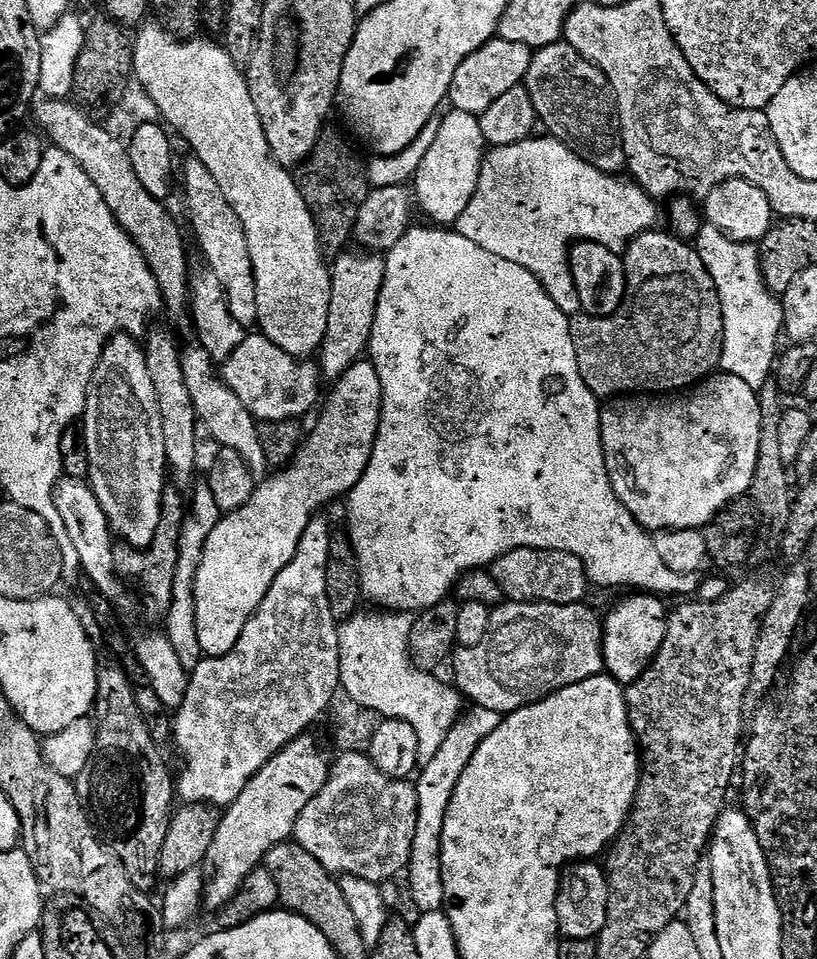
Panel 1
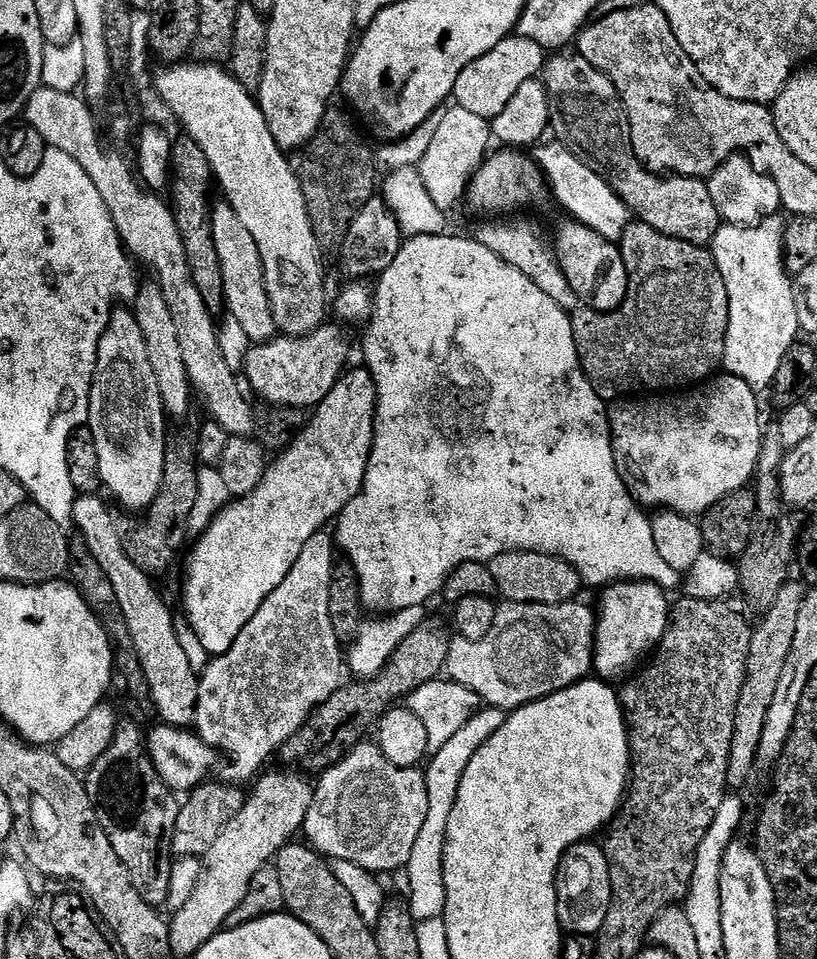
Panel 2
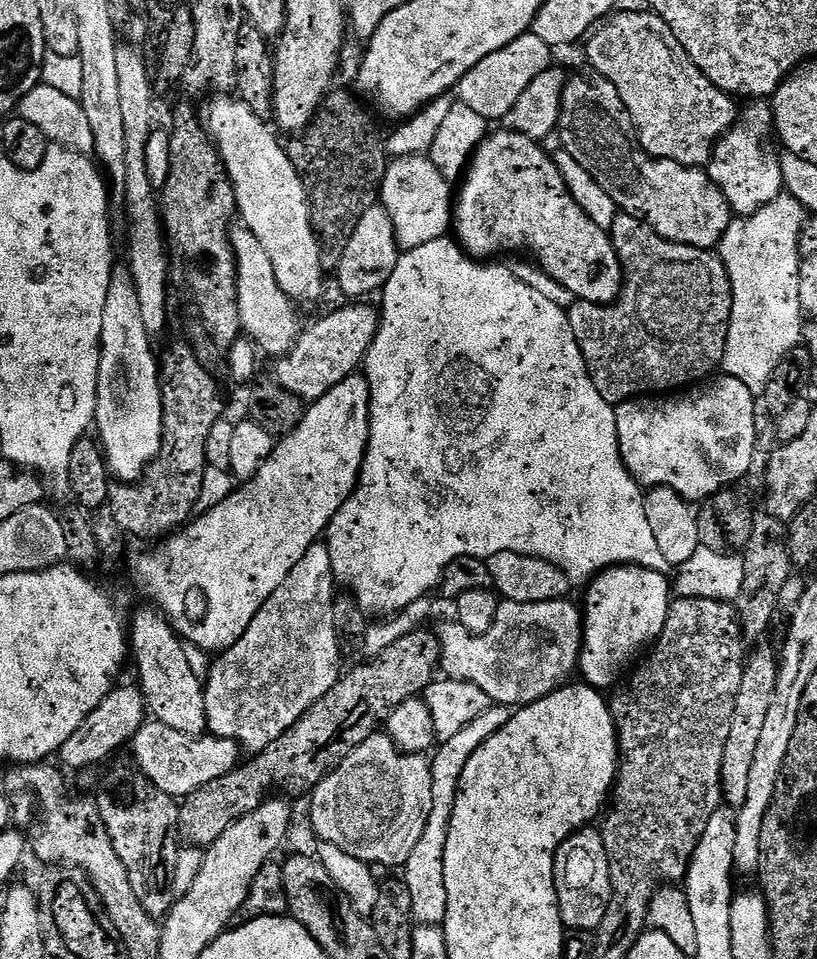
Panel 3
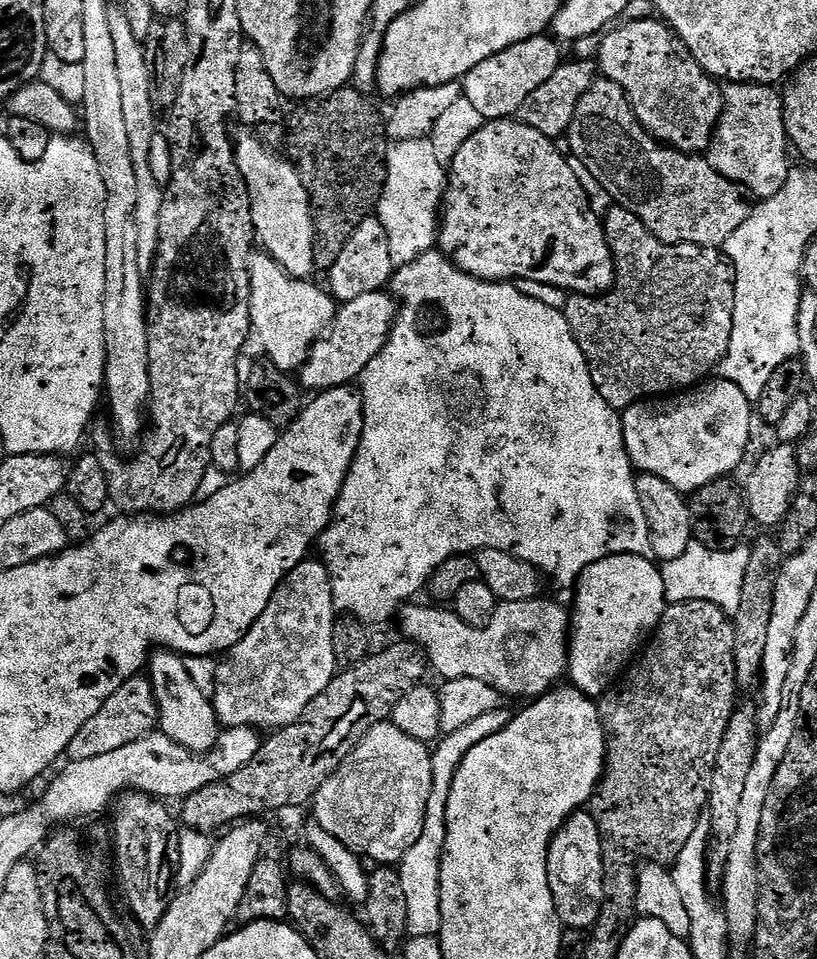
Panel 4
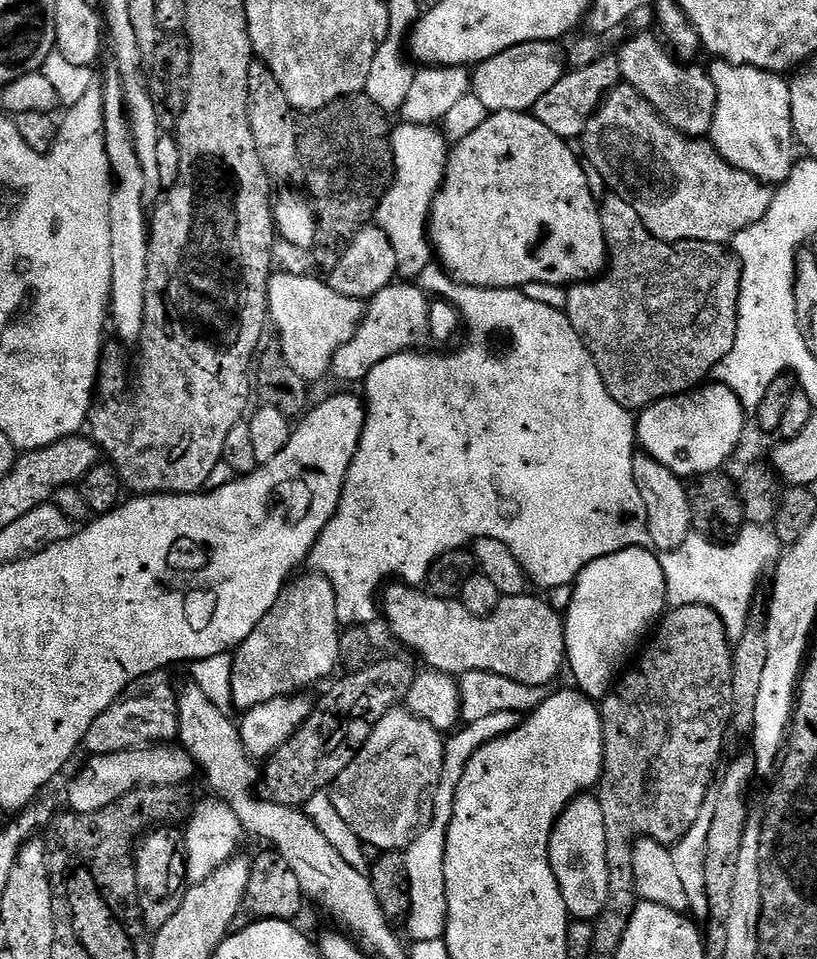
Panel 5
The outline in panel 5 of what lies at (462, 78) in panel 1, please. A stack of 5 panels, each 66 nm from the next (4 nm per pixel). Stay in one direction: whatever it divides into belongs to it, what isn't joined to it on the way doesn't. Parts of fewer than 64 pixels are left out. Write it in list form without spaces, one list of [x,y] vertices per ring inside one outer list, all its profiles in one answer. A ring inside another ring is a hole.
[[[550,40],[522,42],[494,54],[494,58],[475,65],[471,73],[471,91],[486,106],[489,113],[528,112],[536,105],[538,98],[558,82],[566,71],[565,49]]]

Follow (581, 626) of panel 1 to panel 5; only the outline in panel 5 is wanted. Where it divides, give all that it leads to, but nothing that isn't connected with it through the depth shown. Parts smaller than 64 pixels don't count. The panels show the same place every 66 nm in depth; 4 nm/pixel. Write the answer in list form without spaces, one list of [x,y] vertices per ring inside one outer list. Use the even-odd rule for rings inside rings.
[[[392,582],[383,589],[382,592],[382,616],[388,619],[388,628],[405,644],[408,649],[411,650],[421,661],[425,660],[429,669],[437,672],[446,672],[449,674],[463,674],[465,672],[493,672],[494,674],[502,674],[506,678],[510,678],[514,682],[522,682],[526,686],[531,688],[547,689],[548,683],[555,678],[561,671],[562,673],[566,668],[566,642],[564,641],[564,618],[558,611],[555,612],[550,605],[544,600],[539,600],[536,596],[530,596],[531,594],[523,594],[521,596],[505,596],[500,599],[497,604],[496,611],[492,615],[486,617],[474,617],[470,614],[470,611],[466,610],[466,607],[460,603],[459,599],[453,598],[450,600],[444,600],[441,596],[434,596],[427,590],[421,590],[419,587],[406,584],[403,582]]]

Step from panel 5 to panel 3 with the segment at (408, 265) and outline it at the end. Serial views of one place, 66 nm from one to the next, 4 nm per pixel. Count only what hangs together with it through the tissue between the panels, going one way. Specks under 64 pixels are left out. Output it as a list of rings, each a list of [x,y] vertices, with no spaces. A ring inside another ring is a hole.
[[[427,155],[397,156],[389,163],[380,202],[394,222],[396,240],[403,251],[443,239],[449,233],[454,220],[454,192],[450,188],[451,183]]]

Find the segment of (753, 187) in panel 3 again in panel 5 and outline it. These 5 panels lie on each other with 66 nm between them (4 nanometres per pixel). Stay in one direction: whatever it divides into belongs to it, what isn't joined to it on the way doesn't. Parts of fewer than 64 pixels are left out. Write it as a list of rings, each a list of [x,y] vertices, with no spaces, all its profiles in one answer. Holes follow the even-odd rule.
[[[713,59],[711,63],[716,109],[710,143],[722,159],[730,162],[730,166],[758,178],[766,185],[783,184],[794,163],[789,81],[779,72],[767,72],[749,64],[727,64],[718,59]]]

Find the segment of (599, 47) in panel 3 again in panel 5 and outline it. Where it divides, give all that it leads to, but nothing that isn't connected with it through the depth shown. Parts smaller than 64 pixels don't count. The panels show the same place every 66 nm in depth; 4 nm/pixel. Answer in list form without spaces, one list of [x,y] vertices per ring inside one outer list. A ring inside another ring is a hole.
[[[651,31],[629,36],[619,45],[618,50],[620,50],[618,59],[623,83],[634,86],[634,90],[638,90],[638,94],[642,94],[642,98],[646,98],[646,102],[650,102],[650,106],[654,106],[656,113],[671,128],[678,130],[683,136],[693,138],[704,138],[711,133],[712,119],[716,109],[716,91],[711,75],[705,69],[703,72],[700,68],[692,68],[696,66],[689,66],[687,63],[677,60],[666,47],[663,39]]]

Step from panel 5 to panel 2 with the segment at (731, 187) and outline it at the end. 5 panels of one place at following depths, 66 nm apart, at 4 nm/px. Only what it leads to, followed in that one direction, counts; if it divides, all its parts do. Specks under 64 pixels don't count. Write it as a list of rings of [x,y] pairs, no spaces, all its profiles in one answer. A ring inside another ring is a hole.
[[[556,54],[544,65],[542,79],[549,93],[560,92],[560,104],[558,100],[558,120],[564,123],[563,143],[578,159],[590,166],[597,174],[604,177],[605,182],[614,189],[618,198],[628,208],[629,213],[639,223],[654,226],[662,234],[670,238],[678,238],[682,242],[690,242],[701,246],[711,245],[714,234],[722,223],[718,214],[718,206],[714,206],[714,198],[710,198],[710,190],[707,183],[699,176],[673,176],[671,174],[657,174],[651,172],[640,163],[636,151],[632,145],[632,135],[628,125],[628,115],[624,113],[624,103],[616,92],[614,82],[606,74],[602,74],[586,58],[578,54]]]

